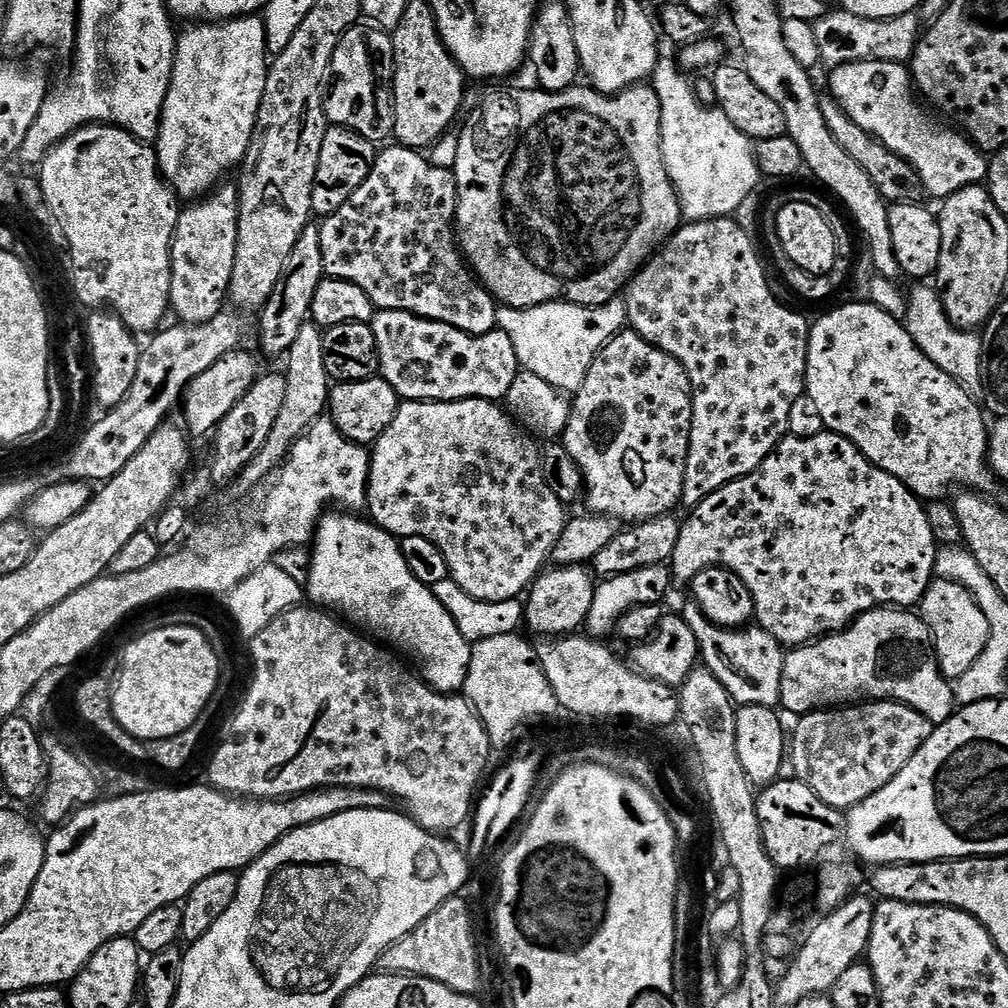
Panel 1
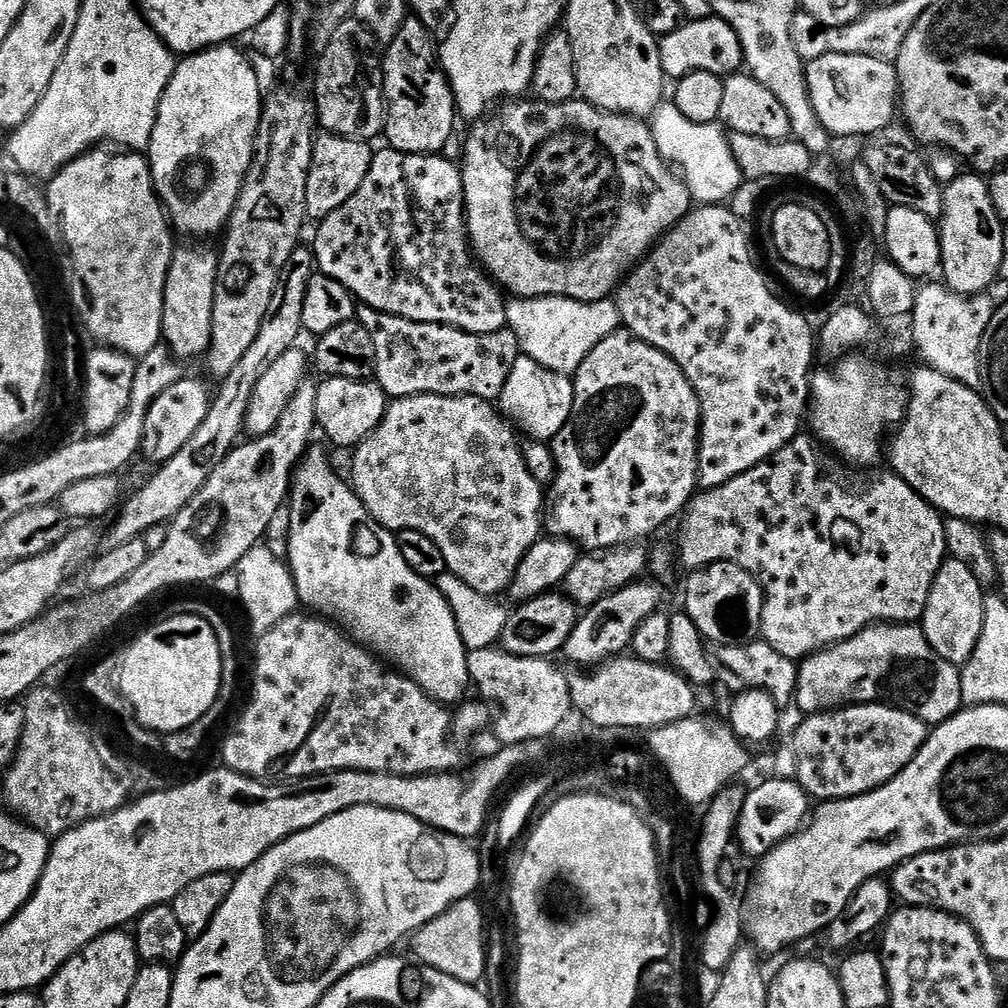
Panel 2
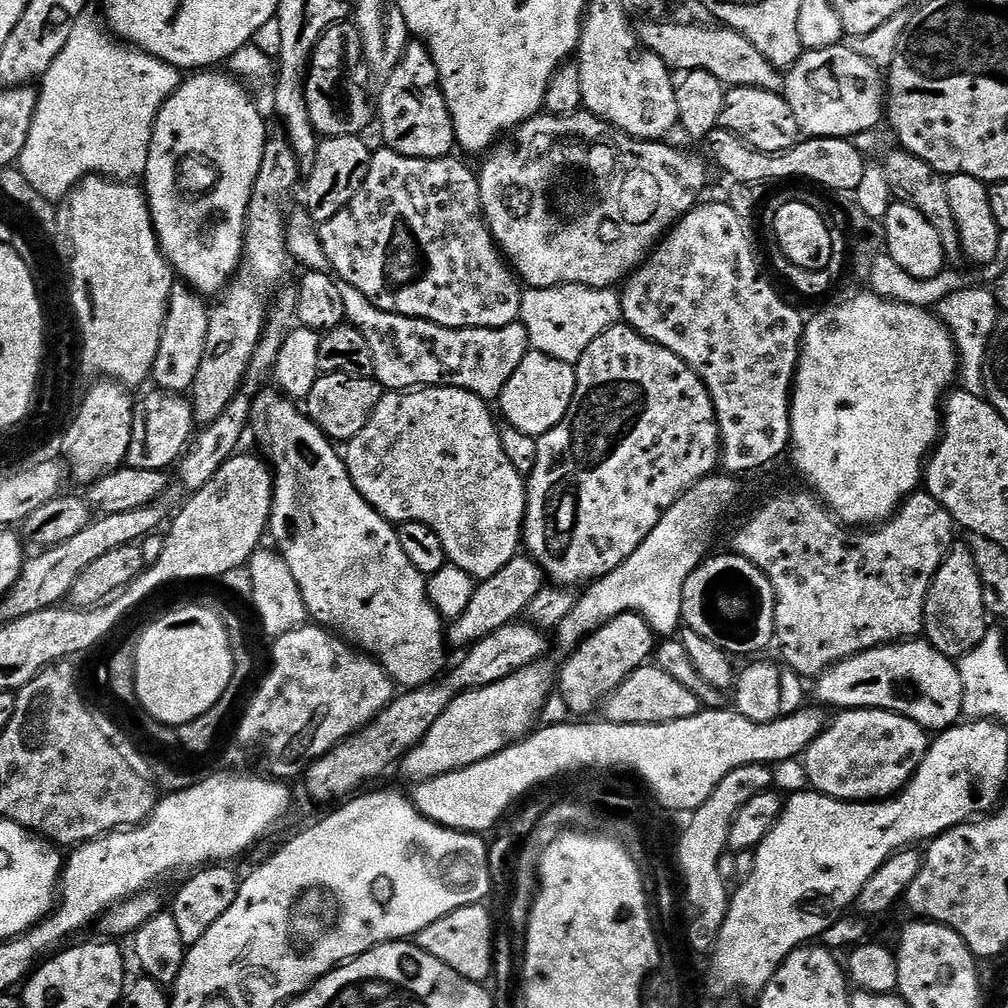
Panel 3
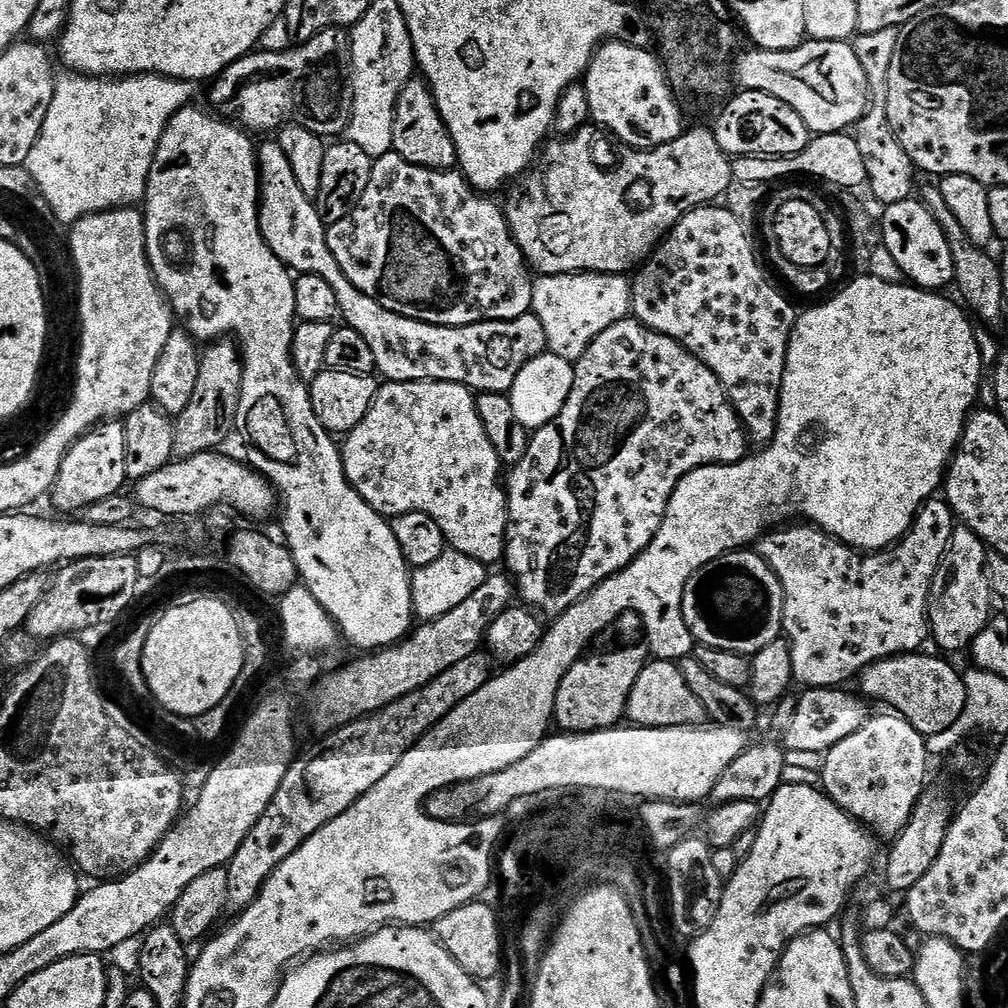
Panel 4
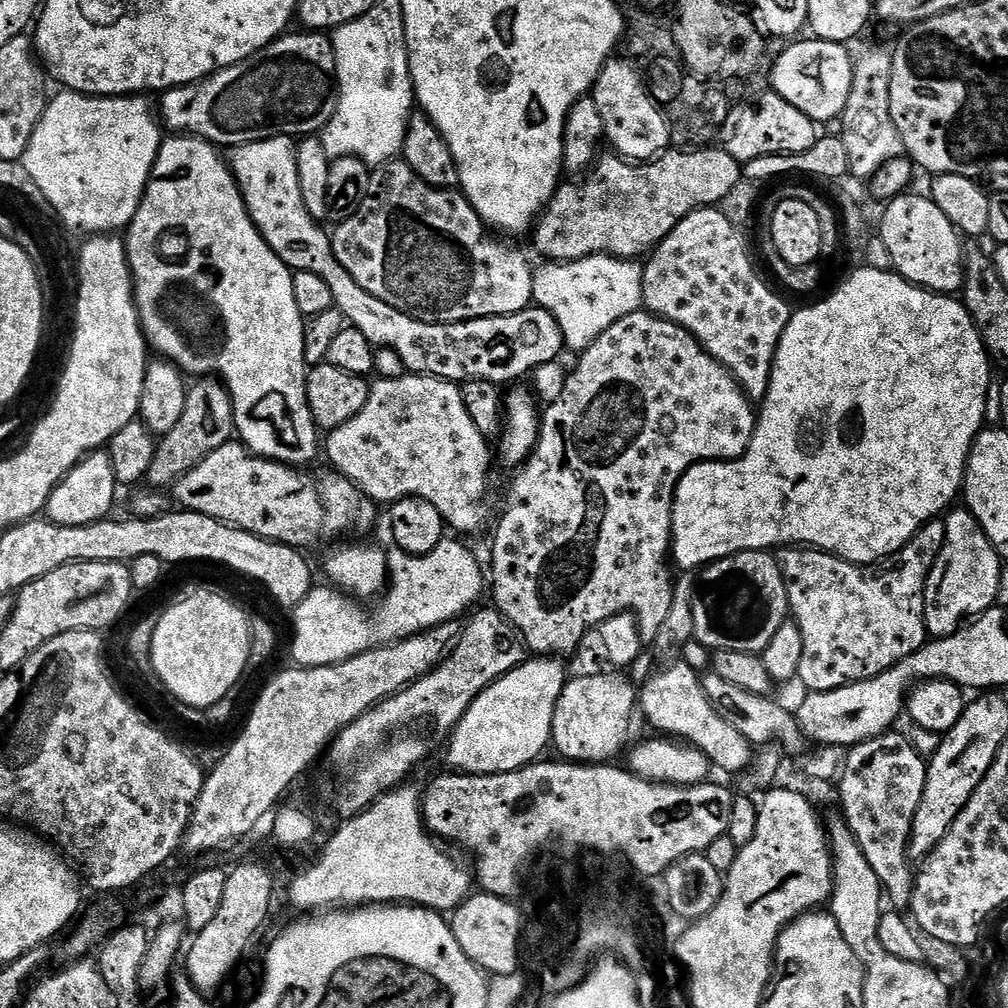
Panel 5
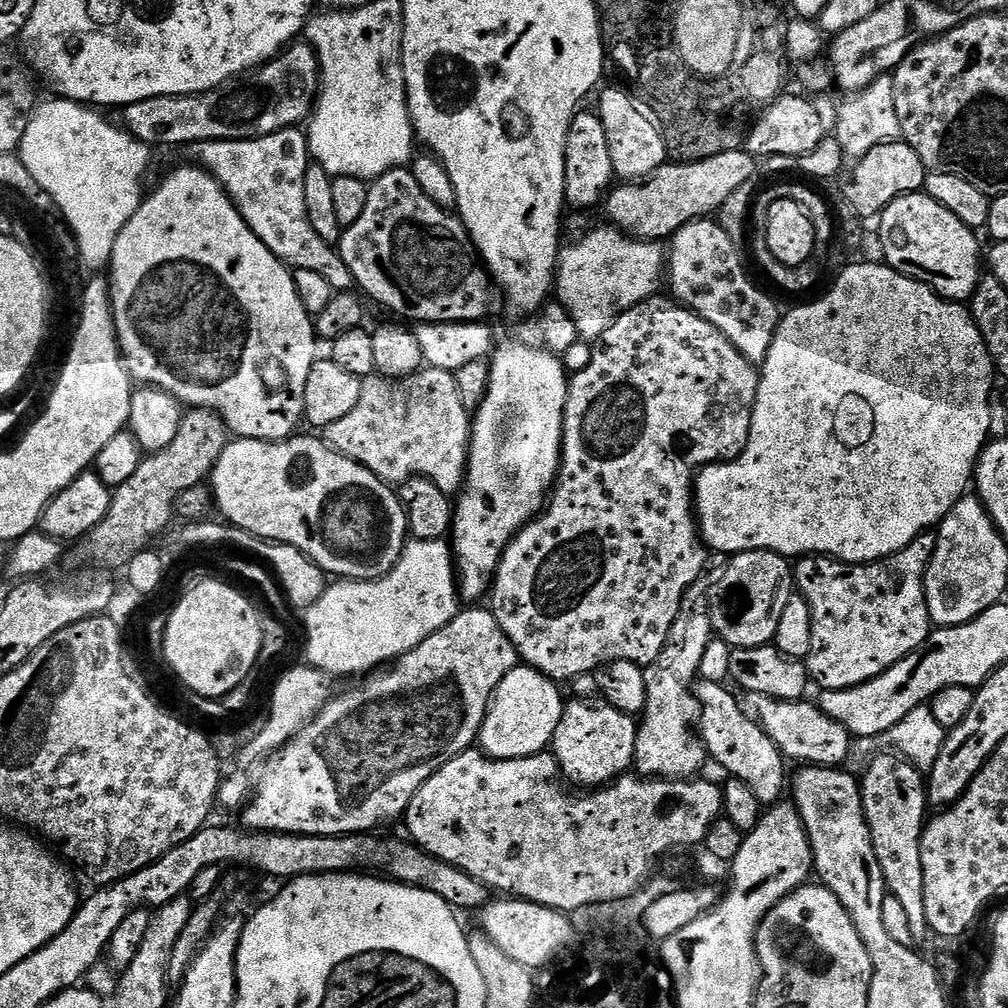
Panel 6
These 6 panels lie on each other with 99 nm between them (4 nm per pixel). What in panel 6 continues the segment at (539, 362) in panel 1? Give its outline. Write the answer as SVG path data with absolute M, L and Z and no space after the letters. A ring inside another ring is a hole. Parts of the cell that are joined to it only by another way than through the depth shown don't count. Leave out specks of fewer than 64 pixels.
M615 226L596 228L589 236L584 236L573 248L565 247L560 253L556 269L555 299L570 314L576 327L576 335L581 341L595 342L626 310L630 310L643 300L657 295L656 288L666 276L666 252L659 243L651 240L638 240Z

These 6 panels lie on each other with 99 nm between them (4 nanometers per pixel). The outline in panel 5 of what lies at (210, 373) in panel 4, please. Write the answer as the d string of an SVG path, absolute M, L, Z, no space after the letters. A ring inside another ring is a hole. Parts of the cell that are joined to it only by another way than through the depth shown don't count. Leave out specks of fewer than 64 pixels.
M204 378L193 383L188 389L186 411L182 413L181 421L156 445L154 462L146 477L147 483L152 483L149 485L156 490L167 489L167 484L168 487L175 485L177 480L180 480L190 470L194 470L198 462L202 462L214 450L229 443L235 431L232 395L223 383L216 378Z

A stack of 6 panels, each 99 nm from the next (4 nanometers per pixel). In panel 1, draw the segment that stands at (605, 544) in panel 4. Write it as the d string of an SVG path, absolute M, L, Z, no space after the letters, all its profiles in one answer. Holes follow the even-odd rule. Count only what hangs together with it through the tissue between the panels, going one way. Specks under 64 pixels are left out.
M631 330L620 332L594 358L582 386L571 401L562 443L584 475L589 513L621 522L667 516L684 494L684 475L692 429L692 383L670 354Z

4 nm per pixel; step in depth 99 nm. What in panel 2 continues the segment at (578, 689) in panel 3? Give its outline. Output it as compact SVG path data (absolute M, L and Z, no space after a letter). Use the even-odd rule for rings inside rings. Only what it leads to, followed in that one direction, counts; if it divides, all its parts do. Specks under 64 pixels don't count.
M641 578L602 598L602 602L583 609L570 638L563 646L563 655L568 655L576 666L599 666L627 653L632 647L632 639L638 626L642 626L642 622L646 622L646 618L653 616L661 607L660 588L651 582L656 583L651 579Z

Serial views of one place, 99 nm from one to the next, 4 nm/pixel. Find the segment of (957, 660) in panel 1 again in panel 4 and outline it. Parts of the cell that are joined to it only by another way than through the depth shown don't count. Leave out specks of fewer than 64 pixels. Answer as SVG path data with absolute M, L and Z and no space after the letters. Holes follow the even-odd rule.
M963 526L956 527L948 543L944 559L940 561L940 569L936 571L936 577L928 595L930 636L934 644L936 640L937 646L941 648L941 650L939 649L941 653L960 652L963 648L965 651L974 642L974 638L978 638L978 634L982 634L982 630L993 619L992 604L994 605L994 597L988 581L988 554L989 549L984 541L978 538L978 534L974 534Z

